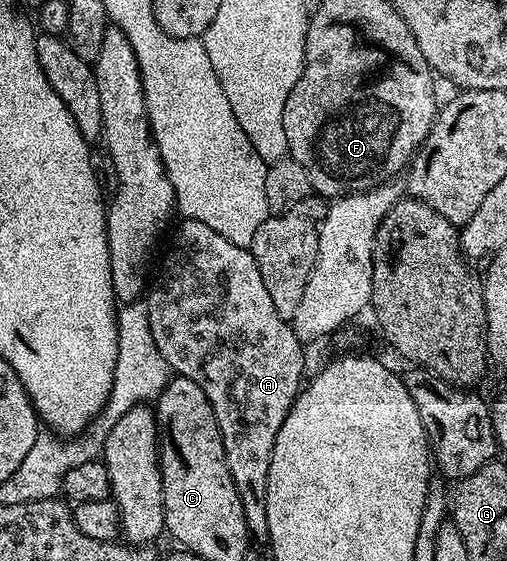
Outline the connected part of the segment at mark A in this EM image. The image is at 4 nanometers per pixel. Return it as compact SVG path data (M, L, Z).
M187 219L179 223L181 225L172 237L172 246L164 257L160 282L146 293L150 335L154 335L154 343L165 366L177 377L194 379L194 383L206 391L206 399L210 399L210 407L222 435L230 479L234 479L238 499L242 499L242 513L246 515L249 534L253 538L264 539L268 535L266 487L270 459L278 431L282 423L286 423L286 415L305 380L305 346L294 335L291 324L278 315L270 294L266 292L266 283L262 283L262 271L258 271L251 248L243 249L238 247L238 243L230 243L230 239L218 235L218 231L206 227L206 223Z

